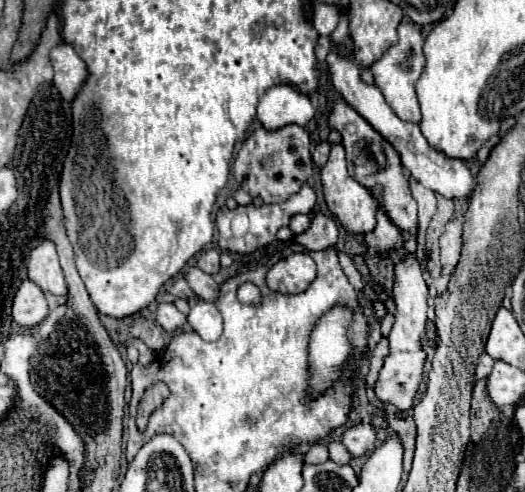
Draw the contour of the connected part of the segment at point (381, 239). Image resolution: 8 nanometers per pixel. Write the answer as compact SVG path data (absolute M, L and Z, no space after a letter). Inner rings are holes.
M378 207L377 211L376 229L372 233L366 233L364 237L368 243L368 255L390 251L402 245L402 233L390 223L390 219L382 213L381 207Z

